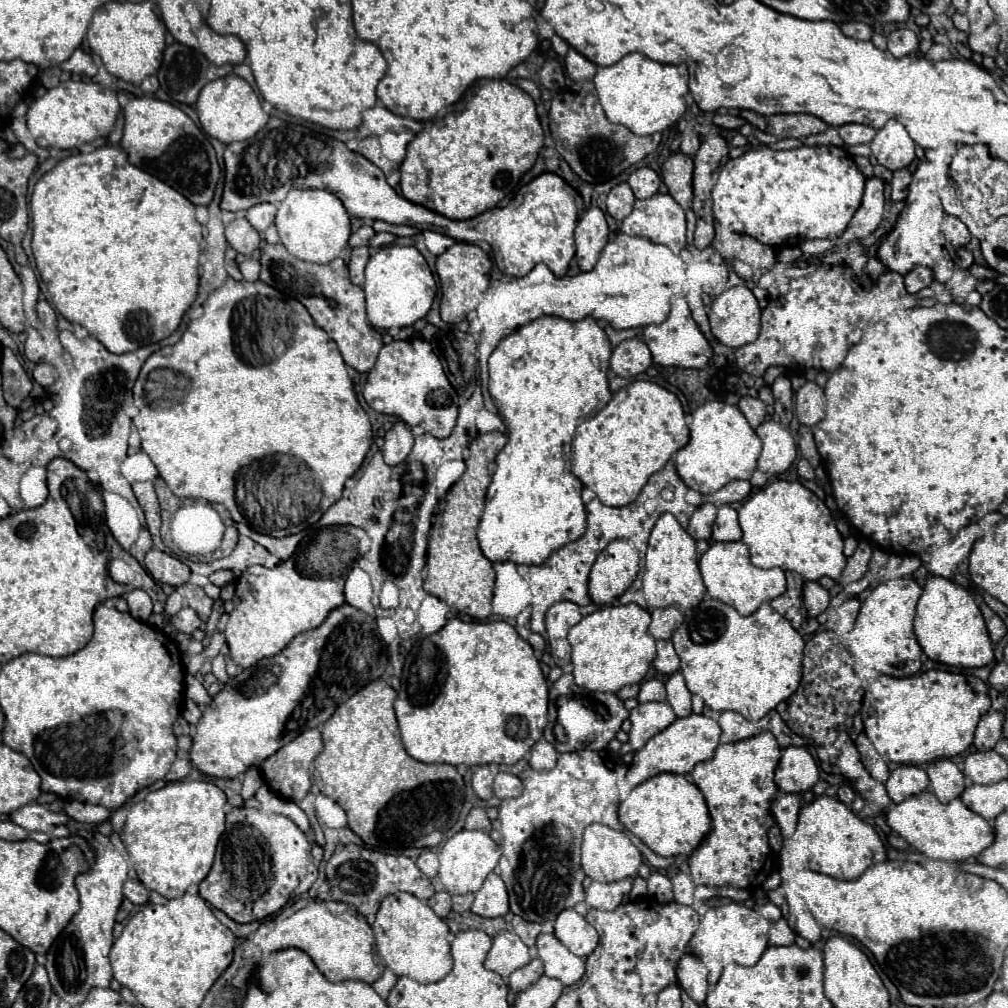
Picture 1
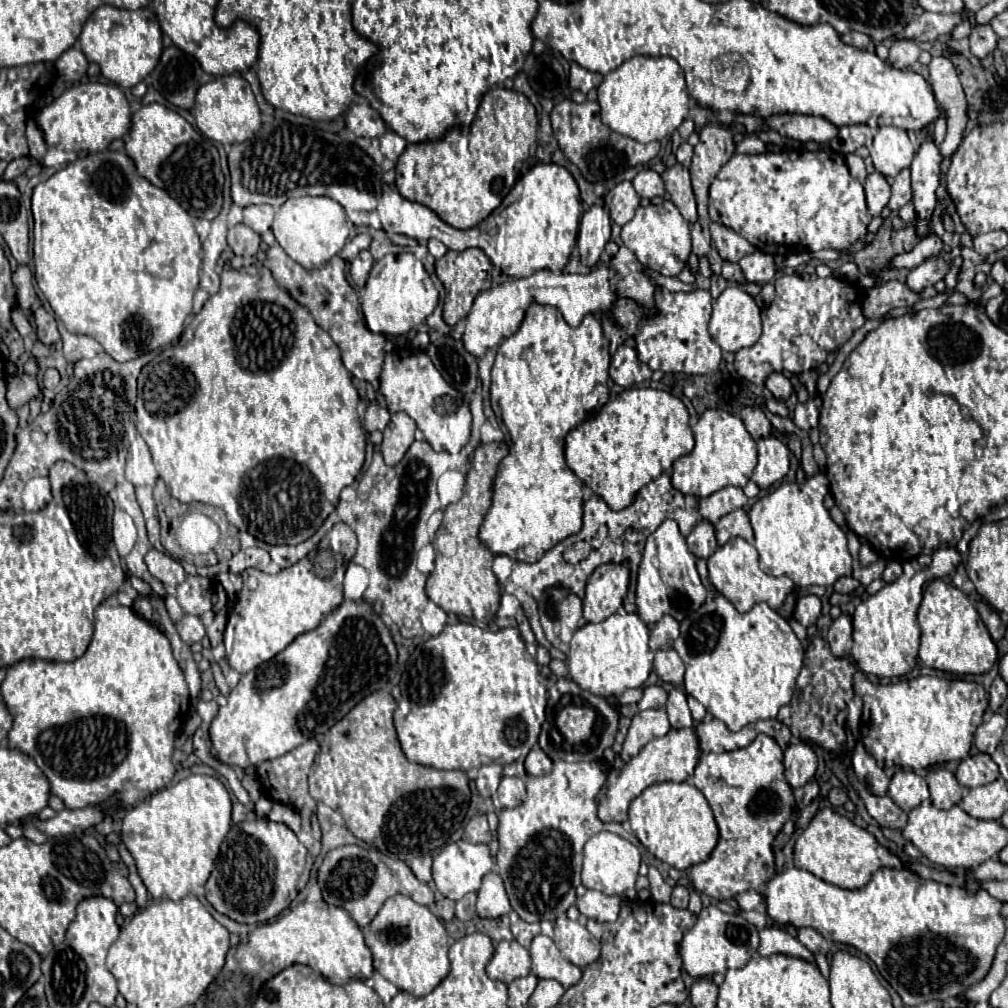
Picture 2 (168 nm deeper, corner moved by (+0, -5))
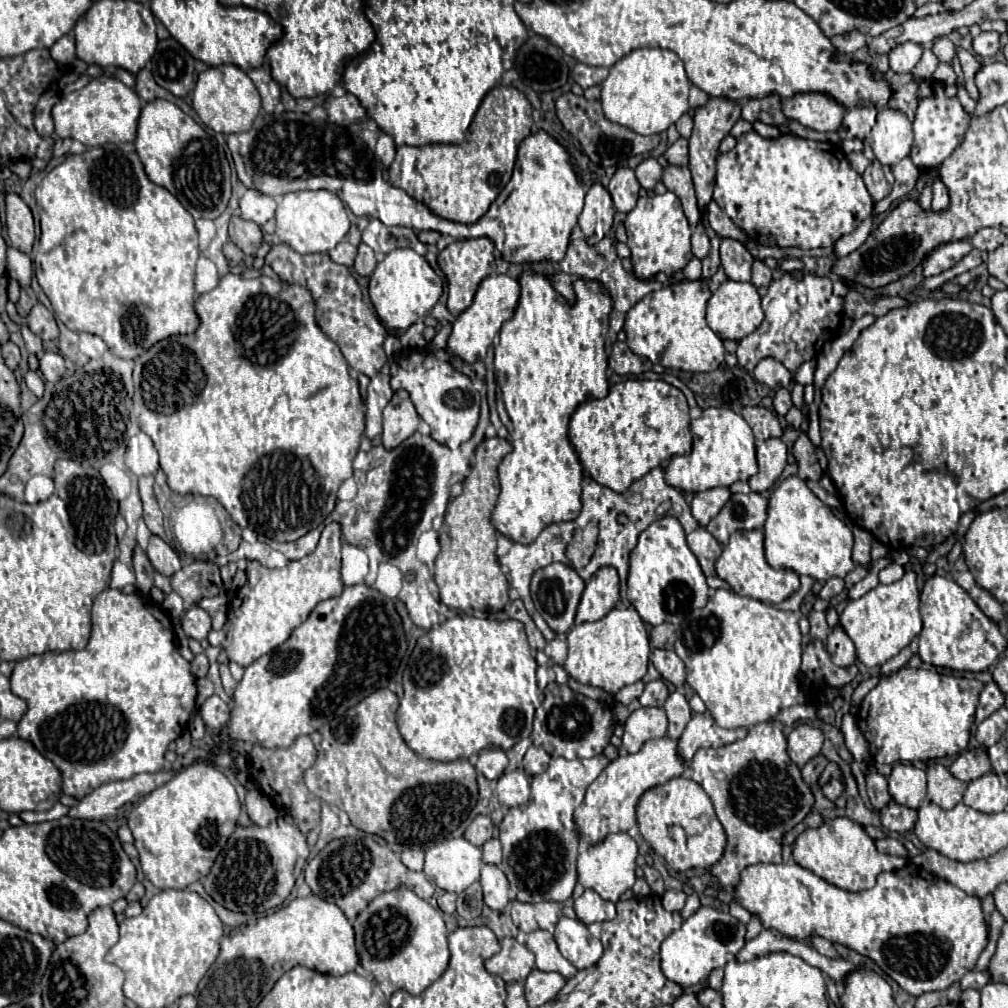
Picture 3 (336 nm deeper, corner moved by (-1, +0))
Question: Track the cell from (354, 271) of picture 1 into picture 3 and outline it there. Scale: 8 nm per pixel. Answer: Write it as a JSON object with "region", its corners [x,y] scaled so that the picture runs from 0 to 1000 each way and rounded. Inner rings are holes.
{"region":[[[357,241],[357,243],[355,243],[353,261],[351,261],[353,271],[355,271],[355,273],[359,273],[359,275],[365,275],[365,273],[371,269],[371,265],[373,265],[373,255],[371,255],[371,249],[369,249],[365,243]]]}

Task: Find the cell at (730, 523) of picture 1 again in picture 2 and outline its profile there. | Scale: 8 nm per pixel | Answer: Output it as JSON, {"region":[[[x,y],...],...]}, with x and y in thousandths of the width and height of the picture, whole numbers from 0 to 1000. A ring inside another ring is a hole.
{"region":[[[727,506],[723,510],[719,510],[711,520],[709,520],[709,532],[711,532],[711,540],[719,540],[725,534],[739,534],[745,536],[745,520],[741,516],[741,508],[739,506]]]}

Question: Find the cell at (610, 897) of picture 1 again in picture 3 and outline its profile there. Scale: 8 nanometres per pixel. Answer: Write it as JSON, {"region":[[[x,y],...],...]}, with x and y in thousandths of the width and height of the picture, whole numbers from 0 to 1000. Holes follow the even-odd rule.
{"region":[[[581,882],[577,886],[577,890],[573,890],[569,894],[569,904],[571,904],[571,910],[579,918],[585,918],[585,916],[591,916],[591,914],[603,914],[603,912],[609,912],[611,910],[609,896],[597,892],[587,882]]]}

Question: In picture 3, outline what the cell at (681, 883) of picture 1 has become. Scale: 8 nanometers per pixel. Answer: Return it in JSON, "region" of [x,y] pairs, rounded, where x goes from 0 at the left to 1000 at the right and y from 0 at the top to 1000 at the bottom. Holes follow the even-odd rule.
{"region":[[[661,884],[661,886],[657,888],[657,900],[659,900],[661,904],[677,904],[679,894],[681,894],[679,884]]]}

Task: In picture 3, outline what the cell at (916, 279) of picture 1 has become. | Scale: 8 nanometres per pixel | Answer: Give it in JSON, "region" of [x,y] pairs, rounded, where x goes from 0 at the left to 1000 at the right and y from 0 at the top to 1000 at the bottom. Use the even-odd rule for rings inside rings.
{"region":[[[946,239],[946,241],[938,241],[933,243],[925,253],[919,255],[917,261],[917,275],[923,273],[931,273],[942,265],[946,265],[956,253],[960,253],[964,249],[964,243],[960,239]]]}

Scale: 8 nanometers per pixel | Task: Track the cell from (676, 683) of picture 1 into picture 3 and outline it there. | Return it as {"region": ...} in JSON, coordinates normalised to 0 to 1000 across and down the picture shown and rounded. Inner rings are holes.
{"region":[[[669,686],[663,691],[659,703],[661,703],[661,709],[663,709],[663,727],[661,729],[665,733],[673,733],[677,729],[679,721],[683,719],[683,715],[687,713],[685,699],[683,699],[683,695],[681,695],[681,691],[677,688]]]}

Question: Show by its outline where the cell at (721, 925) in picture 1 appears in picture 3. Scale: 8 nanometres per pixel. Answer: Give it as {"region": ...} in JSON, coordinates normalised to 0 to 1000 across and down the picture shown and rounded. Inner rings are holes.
{"region":[[[694,900],[688,908],[685,908],[677,916],[675,922],[665,926],[657,934],[655,959],[665,973],[677,979],[687,979],[702,971],[702,978],[713,984],[718,969],[716,959],[722,953],[726,953],[730,945],[738,939],[738,926],[740,926],[740,918],[730,914],[724,906],[718,906],[710,900]]]}

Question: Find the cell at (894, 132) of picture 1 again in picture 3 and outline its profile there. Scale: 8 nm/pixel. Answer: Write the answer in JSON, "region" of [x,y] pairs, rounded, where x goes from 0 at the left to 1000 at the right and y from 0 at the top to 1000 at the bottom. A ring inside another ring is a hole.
{"region":[[[877,106],[865,126],[863,146],[875,164],[887,166],[905,148],[905,120],[899,112]]]}

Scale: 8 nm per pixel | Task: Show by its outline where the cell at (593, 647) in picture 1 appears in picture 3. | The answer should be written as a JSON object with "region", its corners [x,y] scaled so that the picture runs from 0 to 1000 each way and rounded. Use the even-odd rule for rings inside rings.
{"region":[[[607,604],[595,616],[571,620],[563,628],[563,652],[558,662],[573,678],[595,682],[601,688],[611,689],[619,680],[631,678],[641,670],[643,650],[643,628],[631,604]]]}

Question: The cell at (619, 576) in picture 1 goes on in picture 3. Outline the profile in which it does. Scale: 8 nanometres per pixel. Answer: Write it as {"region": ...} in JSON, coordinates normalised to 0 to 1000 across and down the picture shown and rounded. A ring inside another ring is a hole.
{"region":[[[597,563],[587,570],[587,574],[581,578],[581,584],[577,588],[575,600],[571,604],[569,618],[581,618],[581,616],[593,616],[603,606],[609,604],[613,596],[613,568],[607,563]]]}

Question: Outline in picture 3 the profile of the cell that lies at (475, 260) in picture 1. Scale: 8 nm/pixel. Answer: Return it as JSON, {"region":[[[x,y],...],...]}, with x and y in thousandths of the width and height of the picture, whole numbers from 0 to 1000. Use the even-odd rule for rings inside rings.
{"region":[[[474,235],[474,237],[458,237],[458,239],[448,239],[440,249],[435,253],[435,263],[440,269],[444,277],[444,309],[452,314],[460,307],[468,303],[470,291],[480,275],[488,271],[490,265],[490,241],[484,235]]]}

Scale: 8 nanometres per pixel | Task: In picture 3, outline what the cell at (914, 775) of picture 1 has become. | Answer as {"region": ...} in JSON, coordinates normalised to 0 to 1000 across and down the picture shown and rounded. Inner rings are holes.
{"region":[[[887,757],[881,783],[891,799],[911,803],[919,793],[919,765],[903,757]]]}

